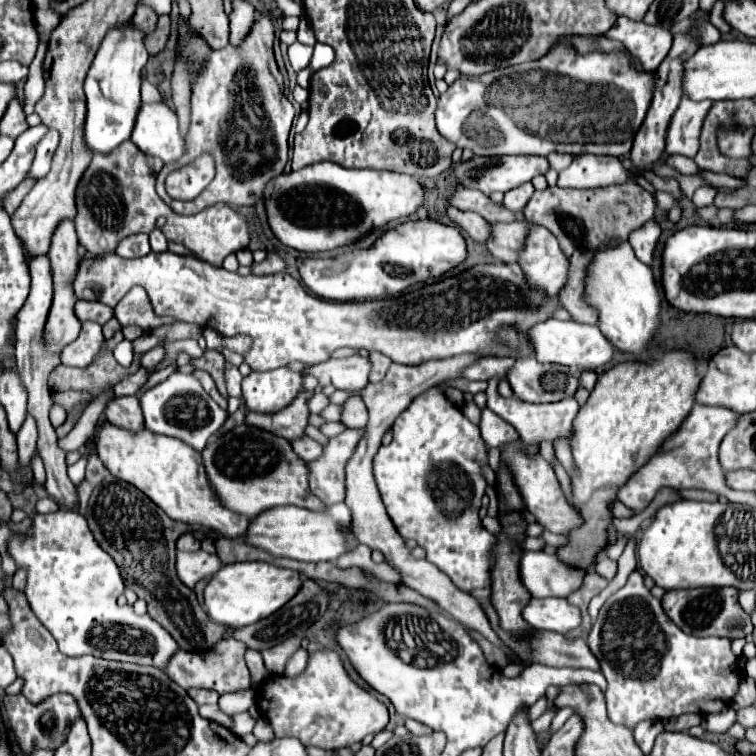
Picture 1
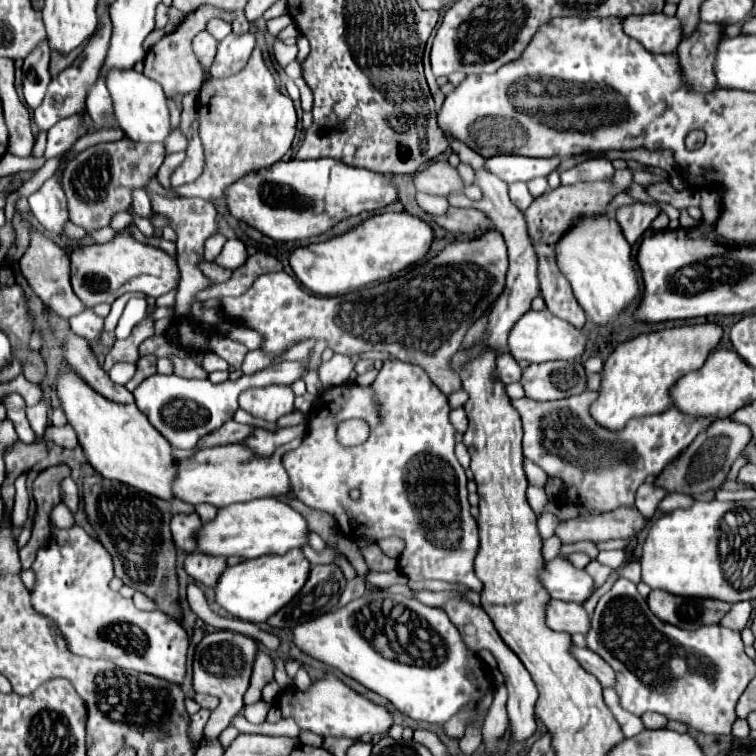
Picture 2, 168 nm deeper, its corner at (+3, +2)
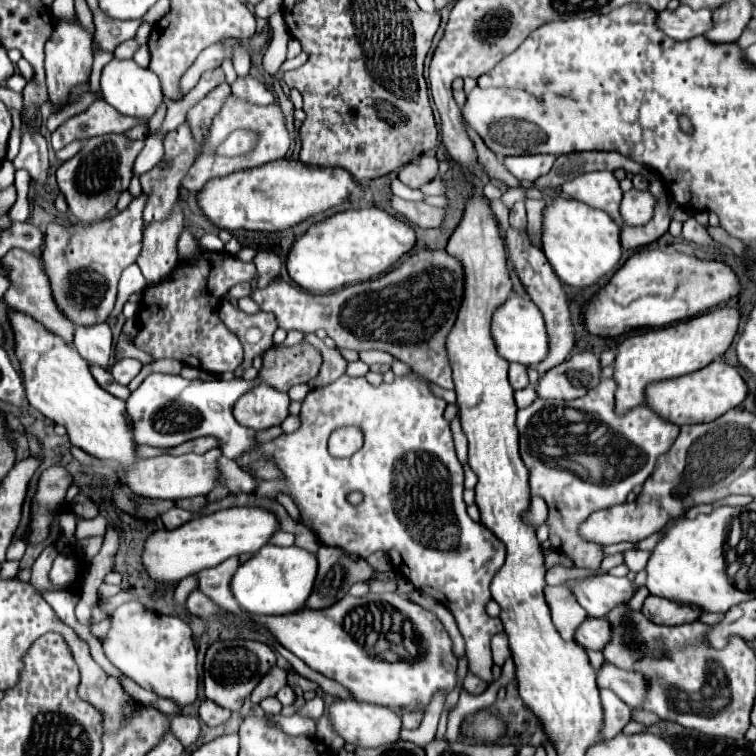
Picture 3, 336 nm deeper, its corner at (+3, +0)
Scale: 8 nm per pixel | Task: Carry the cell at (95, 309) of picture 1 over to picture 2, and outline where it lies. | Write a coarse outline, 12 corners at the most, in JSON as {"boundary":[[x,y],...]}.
{"boundary":[[91,309],[69,319],[71,331],[99,341],[103,319]]}

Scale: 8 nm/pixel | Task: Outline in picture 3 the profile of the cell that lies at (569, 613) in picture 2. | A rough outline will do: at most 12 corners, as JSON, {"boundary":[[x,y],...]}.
{"boundary":[[585,617],[575,629],[575,641],[601,651],[611,639],[607,619]]}

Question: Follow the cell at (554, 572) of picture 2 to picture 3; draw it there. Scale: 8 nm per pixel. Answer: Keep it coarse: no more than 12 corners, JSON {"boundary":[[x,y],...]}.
{"boundary":[[627,577],[579,579],[569,591],[591,617],[635,593]]}

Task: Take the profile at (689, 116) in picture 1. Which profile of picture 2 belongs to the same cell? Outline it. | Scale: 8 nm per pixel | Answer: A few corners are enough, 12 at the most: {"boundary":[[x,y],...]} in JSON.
{"boundary":[[699,23],[681,41],[683,79],[695,91],[715,89],[723,25]]}

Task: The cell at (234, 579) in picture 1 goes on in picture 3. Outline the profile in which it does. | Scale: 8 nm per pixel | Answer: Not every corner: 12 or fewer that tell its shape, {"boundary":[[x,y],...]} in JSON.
{"boundary":[[267,545],[231,593],[251,615],[287,615],[307,601],[317,559]]}

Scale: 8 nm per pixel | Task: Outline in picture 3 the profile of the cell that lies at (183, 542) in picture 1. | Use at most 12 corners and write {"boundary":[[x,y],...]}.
{"boundary":[[179,507],[163,513],[167,529],[181,527],[195,515]]}

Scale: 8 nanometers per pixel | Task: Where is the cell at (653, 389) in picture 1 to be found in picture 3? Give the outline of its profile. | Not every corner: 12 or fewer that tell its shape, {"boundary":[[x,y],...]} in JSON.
{"boundary":[[737,309],[627,337],[613,363],[615,413],[645,389],[721,357]]}

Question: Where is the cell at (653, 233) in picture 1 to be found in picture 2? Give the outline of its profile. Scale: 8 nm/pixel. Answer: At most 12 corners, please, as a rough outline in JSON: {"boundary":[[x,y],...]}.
{"boundary":[[657,203],[617,209],[625,239],[633,245],[661,213]]}

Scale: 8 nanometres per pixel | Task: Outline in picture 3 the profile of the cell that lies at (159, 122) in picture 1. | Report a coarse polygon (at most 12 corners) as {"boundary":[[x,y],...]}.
{"boundary":[[109,61],[103,99],[151,121],[163,103],[159,77],[135,61]]}

